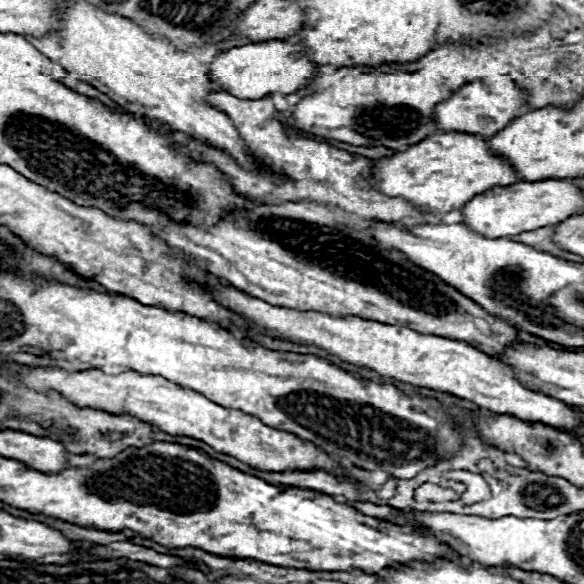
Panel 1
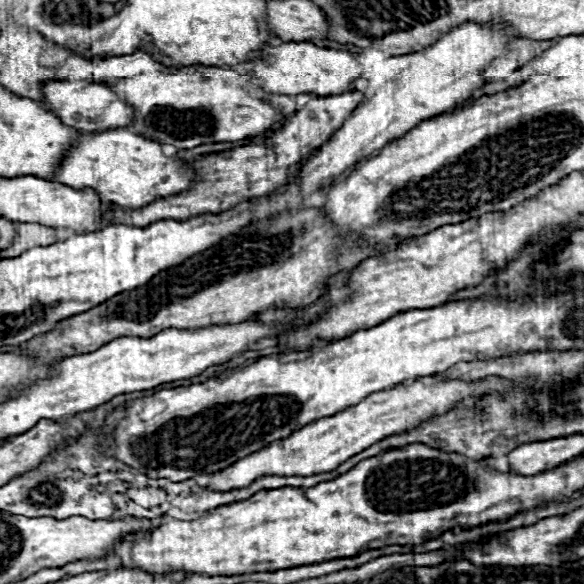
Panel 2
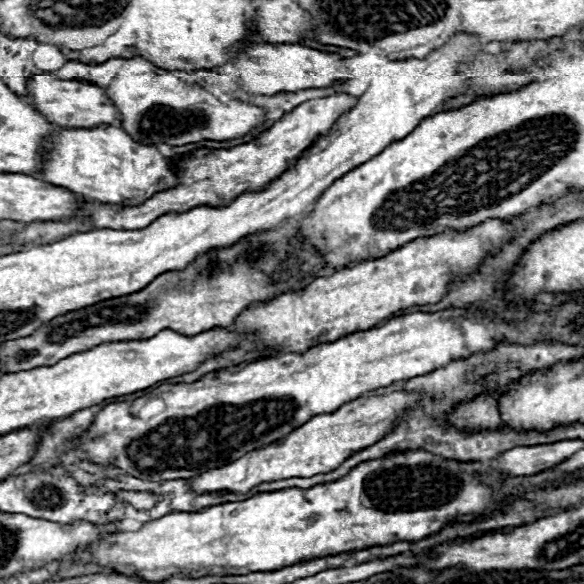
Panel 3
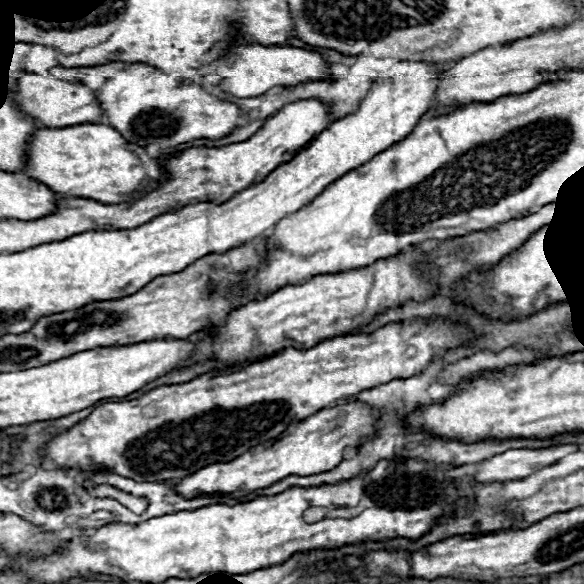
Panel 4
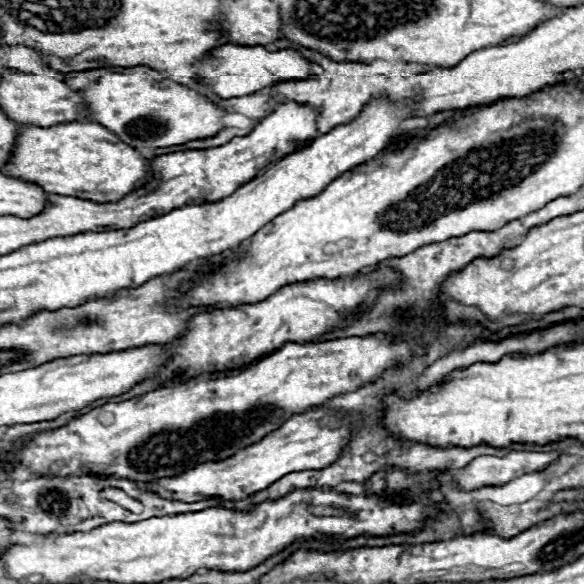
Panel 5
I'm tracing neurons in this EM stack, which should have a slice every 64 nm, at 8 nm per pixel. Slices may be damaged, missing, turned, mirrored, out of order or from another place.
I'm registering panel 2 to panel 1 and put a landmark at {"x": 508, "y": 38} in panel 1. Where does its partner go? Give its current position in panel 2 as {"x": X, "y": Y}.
{"x": 75, "y": 38}

